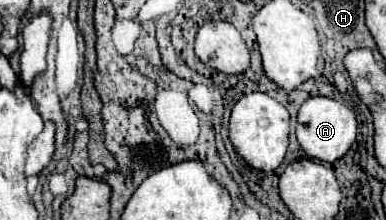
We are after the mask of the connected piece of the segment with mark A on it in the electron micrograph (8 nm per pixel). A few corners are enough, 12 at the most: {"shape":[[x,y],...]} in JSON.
{"shape":[[334,98],[300,106],[296,136],[310,158],[340,160],[354,144],[354,112]]}

